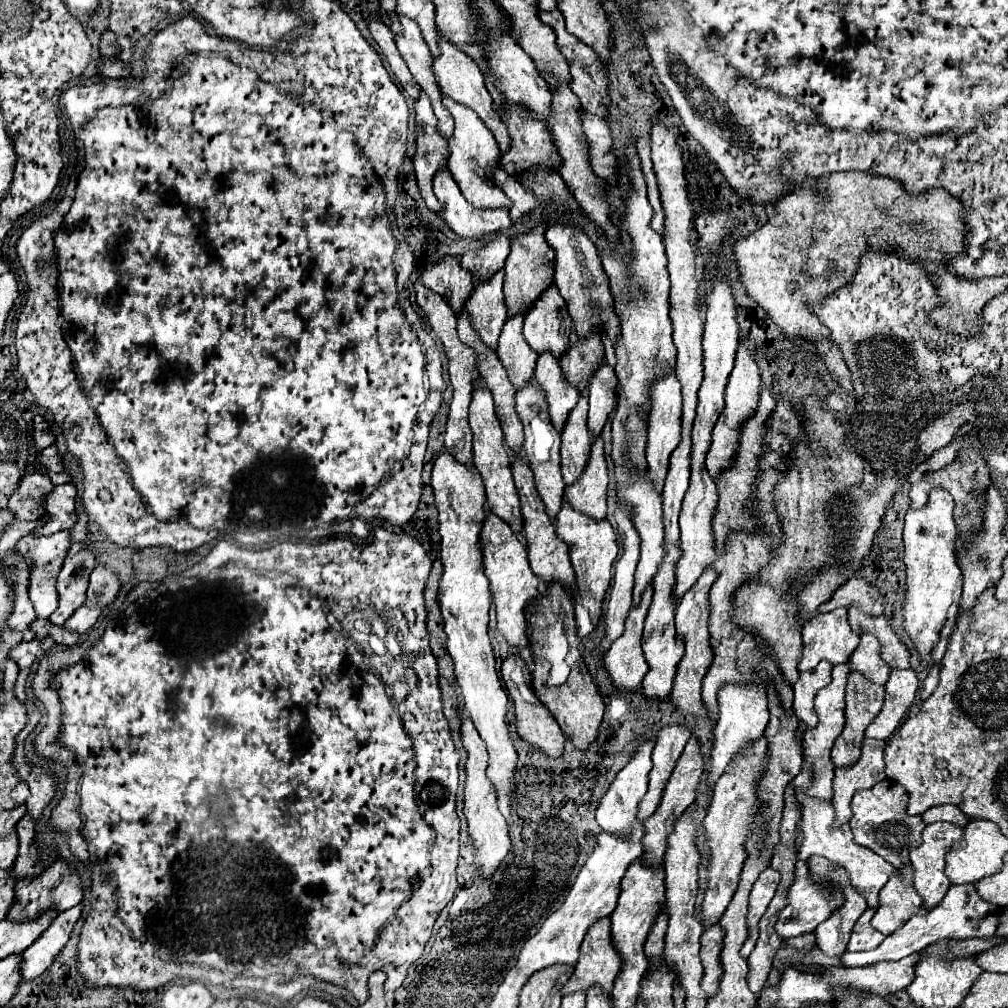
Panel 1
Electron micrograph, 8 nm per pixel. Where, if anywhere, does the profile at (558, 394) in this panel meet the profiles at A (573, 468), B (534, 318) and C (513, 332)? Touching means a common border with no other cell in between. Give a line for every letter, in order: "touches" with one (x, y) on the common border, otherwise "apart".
A: touches (569, 413)
B: touches (550, 353)
C: touches (535, 366)

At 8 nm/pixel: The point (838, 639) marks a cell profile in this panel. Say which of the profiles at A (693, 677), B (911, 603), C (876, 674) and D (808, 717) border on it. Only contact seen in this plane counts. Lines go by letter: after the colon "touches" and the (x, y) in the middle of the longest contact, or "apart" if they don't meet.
A: apart
B: apart
C: touches (854, 648)
D: touches (817, 665)

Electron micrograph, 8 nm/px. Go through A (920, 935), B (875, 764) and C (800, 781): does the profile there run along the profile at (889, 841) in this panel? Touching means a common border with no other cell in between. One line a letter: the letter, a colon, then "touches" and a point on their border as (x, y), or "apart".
A: apart
B: touches (856, 792)
C: touches (870, 849)

